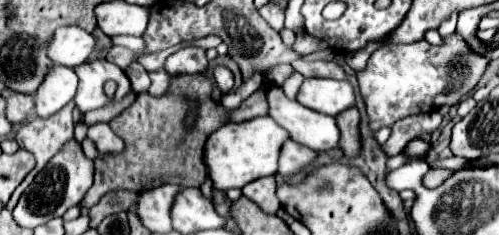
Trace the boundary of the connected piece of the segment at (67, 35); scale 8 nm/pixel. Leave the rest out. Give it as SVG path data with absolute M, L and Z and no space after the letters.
M79 26L59 28L53 40L49 42L49 58L53 64L75 68L87 62L89 54L95 48L95 38Z

